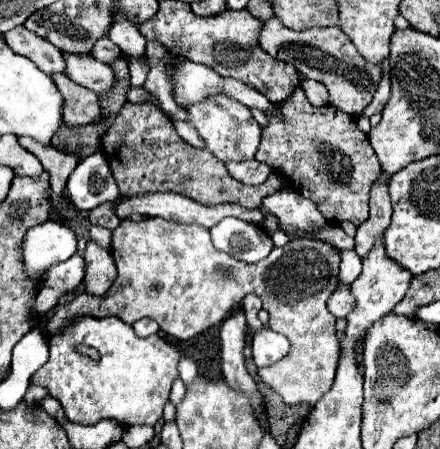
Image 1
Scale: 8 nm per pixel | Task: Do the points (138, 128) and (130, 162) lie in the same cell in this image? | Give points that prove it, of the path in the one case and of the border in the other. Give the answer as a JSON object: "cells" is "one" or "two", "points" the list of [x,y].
{"cells":"one","points":[[133,145]]}

